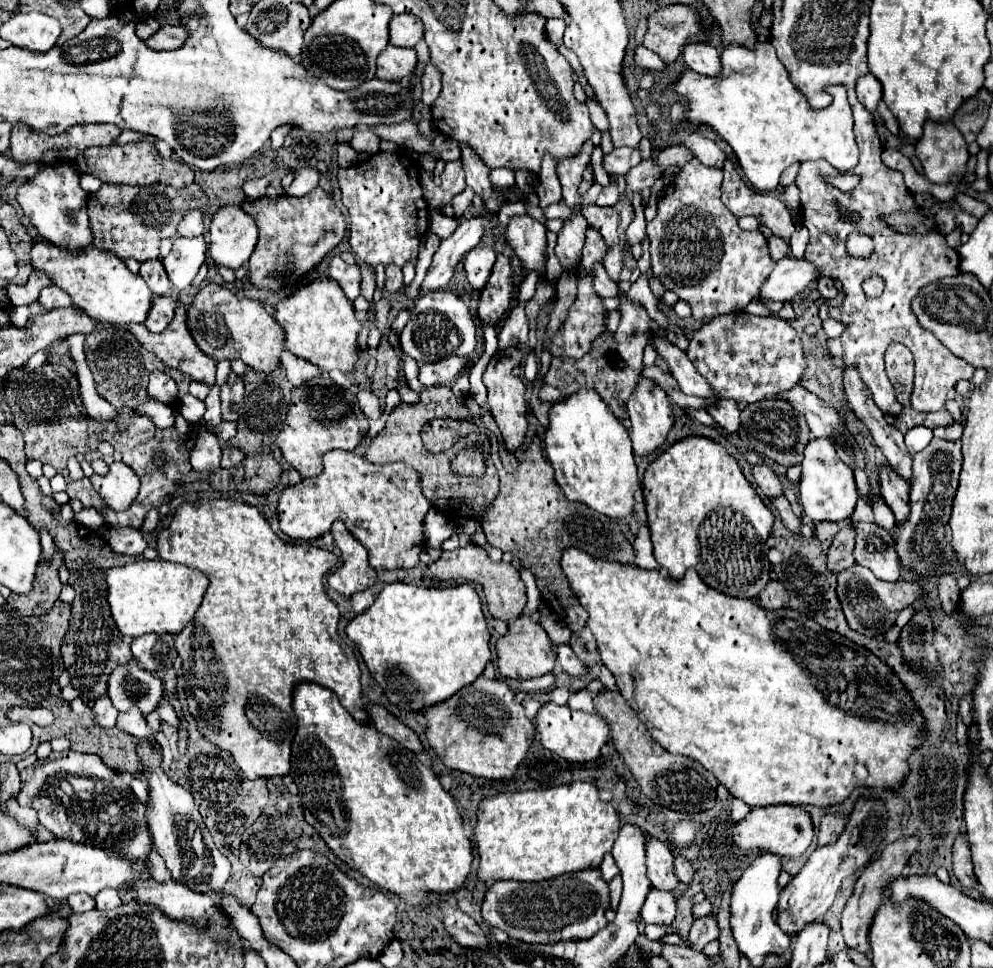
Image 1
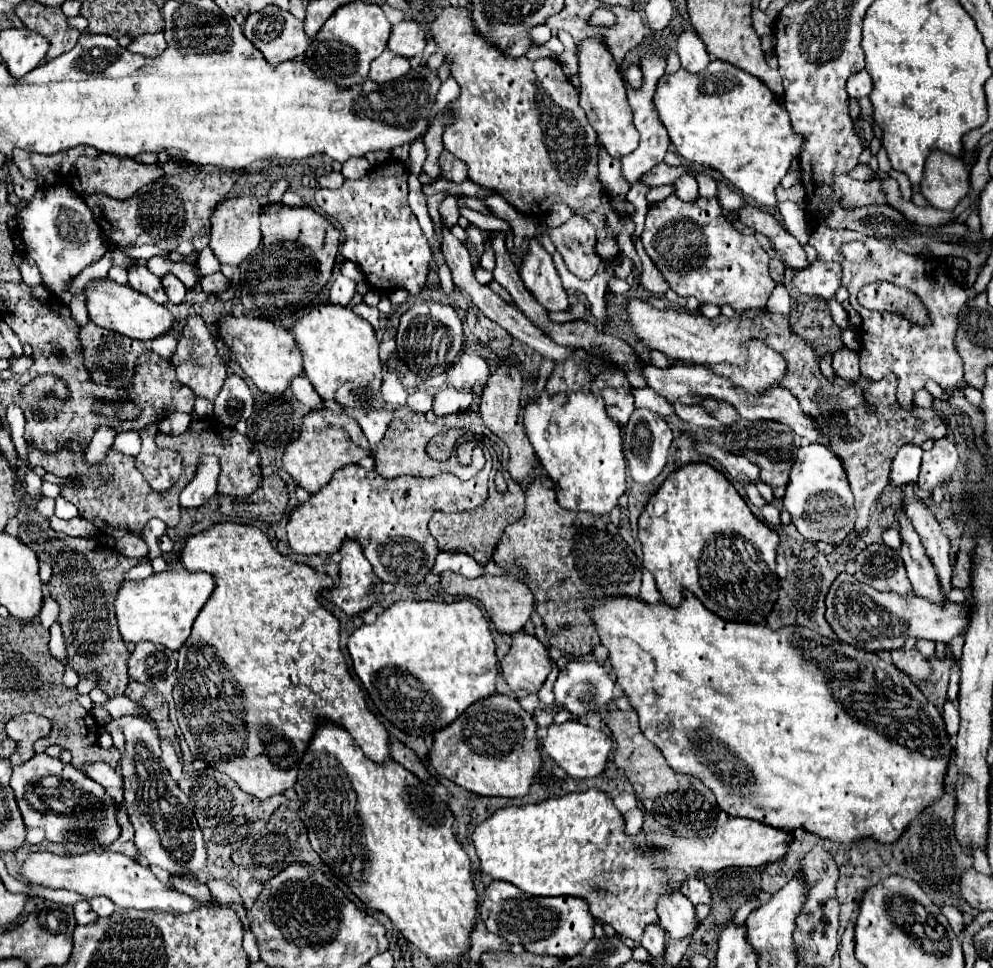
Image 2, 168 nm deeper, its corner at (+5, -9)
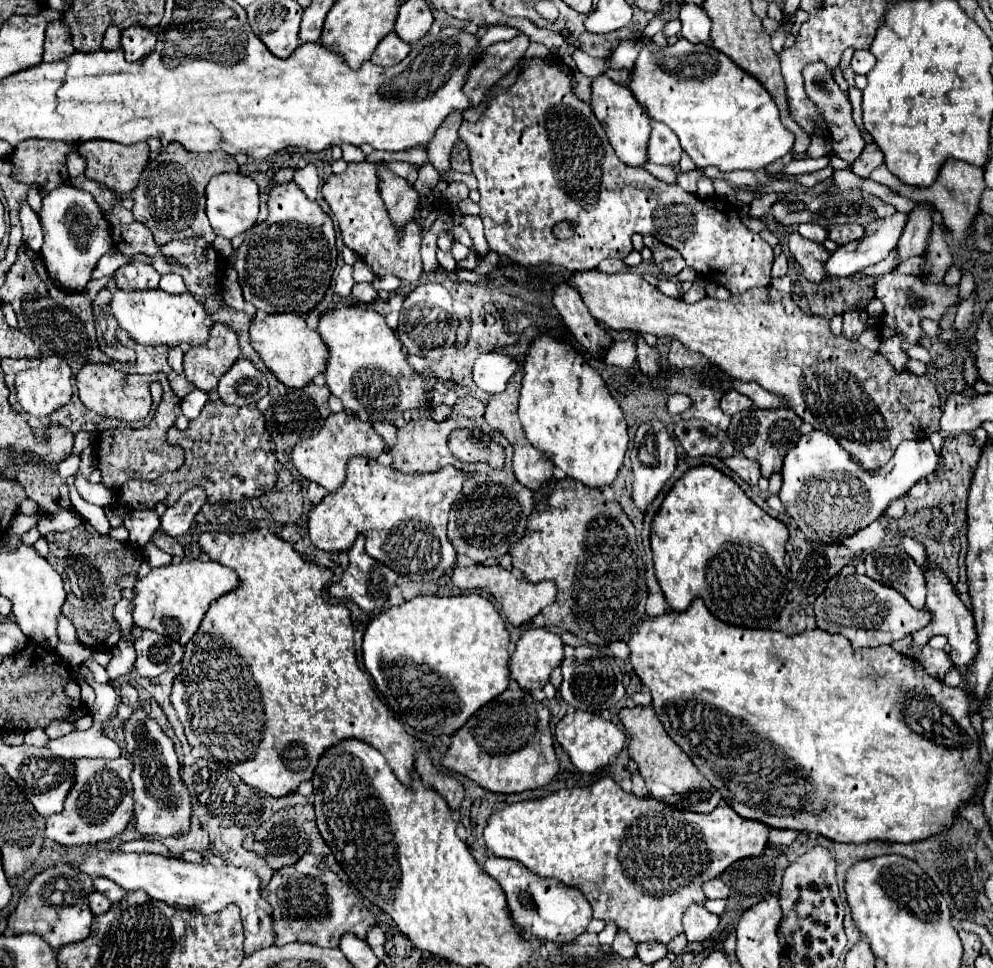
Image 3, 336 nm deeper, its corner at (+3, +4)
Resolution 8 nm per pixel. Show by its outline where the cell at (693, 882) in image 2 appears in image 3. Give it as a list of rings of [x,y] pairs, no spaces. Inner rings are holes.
[[[716,878],[716,880],[708,880],[708,884],[704,884],[704,894],[708,896],[708,898],[728,898],[728,886],[720,880],[720,878]]]

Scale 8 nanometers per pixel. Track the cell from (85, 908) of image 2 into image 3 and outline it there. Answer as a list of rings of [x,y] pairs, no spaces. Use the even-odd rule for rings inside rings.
[[[94,892],[94,894],[92,894],[90,908],[92,908],[92,912],[94,912],[96,916],[98,916],[98,914],[108,912],[108,910],[110,910],[110,906],[112,906],[112,902],[110,902],[104,894],[100,894],[100,892]]]

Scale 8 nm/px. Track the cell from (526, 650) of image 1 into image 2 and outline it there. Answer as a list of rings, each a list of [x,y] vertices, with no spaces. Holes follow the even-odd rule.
[[[516,633],[512,637],[510,651],[500,661],[502,675],[516,697],[538,693],[550,673],[550,657],[546,647],[528,633]]]

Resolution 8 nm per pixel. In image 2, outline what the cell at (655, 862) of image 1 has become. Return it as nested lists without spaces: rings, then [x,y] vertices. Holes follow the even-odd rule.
[[[672,891],[658,897],[656,911],[660,917],[660,925],[672,939],[692,935],[698,925],[694,915],[694,905],[680,891]]]

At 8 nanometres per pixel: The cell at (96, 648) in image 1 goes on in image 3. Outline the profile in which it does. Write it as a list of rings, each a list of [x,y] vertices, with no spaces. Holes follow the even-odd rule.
[[[92,528],[92,542],[88,542],[88,536],[82,536],[82,530],[72,530],[66,534],[48,534],[48,556],[46,560],[54,568],[66,568],[68,560],[72,560],[72,568],[80,572],[80,586],[88,592],[84,600],[76,598],[72,592],[68,592],[68,600],[64,604],[64,616],[72,620],[78,632],[78,640],[86,646],[92,646],[94,650],[112,650],[120,640],[120,626],[114,620],[114,604],[122,598],[122,590],[118,586],[118,578],[126,574],[136,574],[142,564],[142,550],[134,548],[132,544],[122,544],[110,536],[100,536]]]

